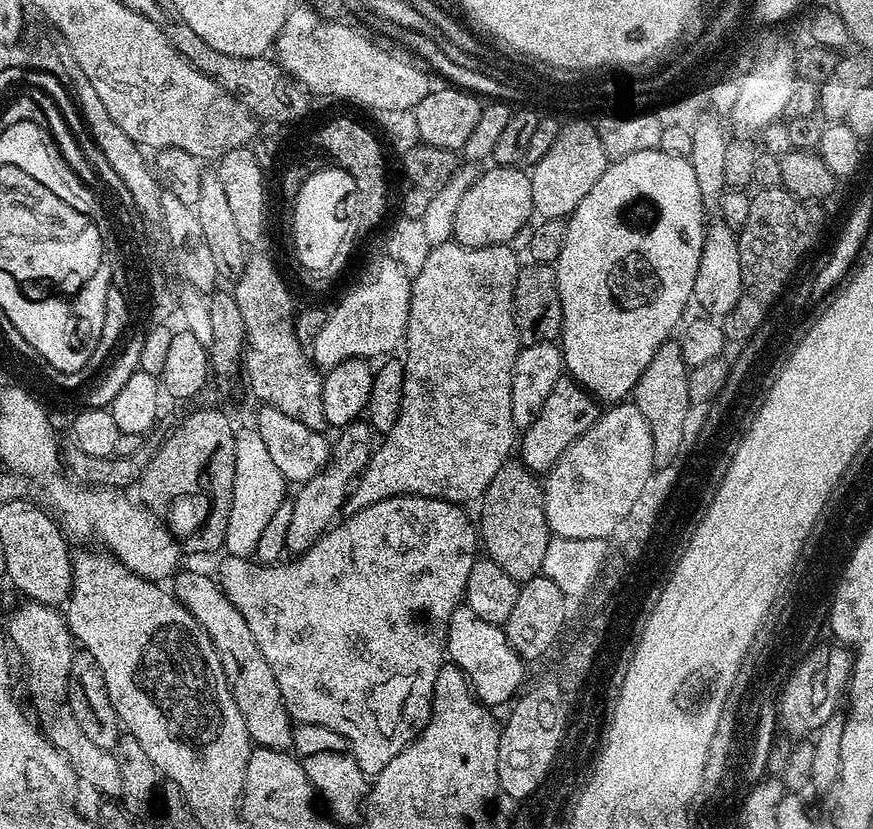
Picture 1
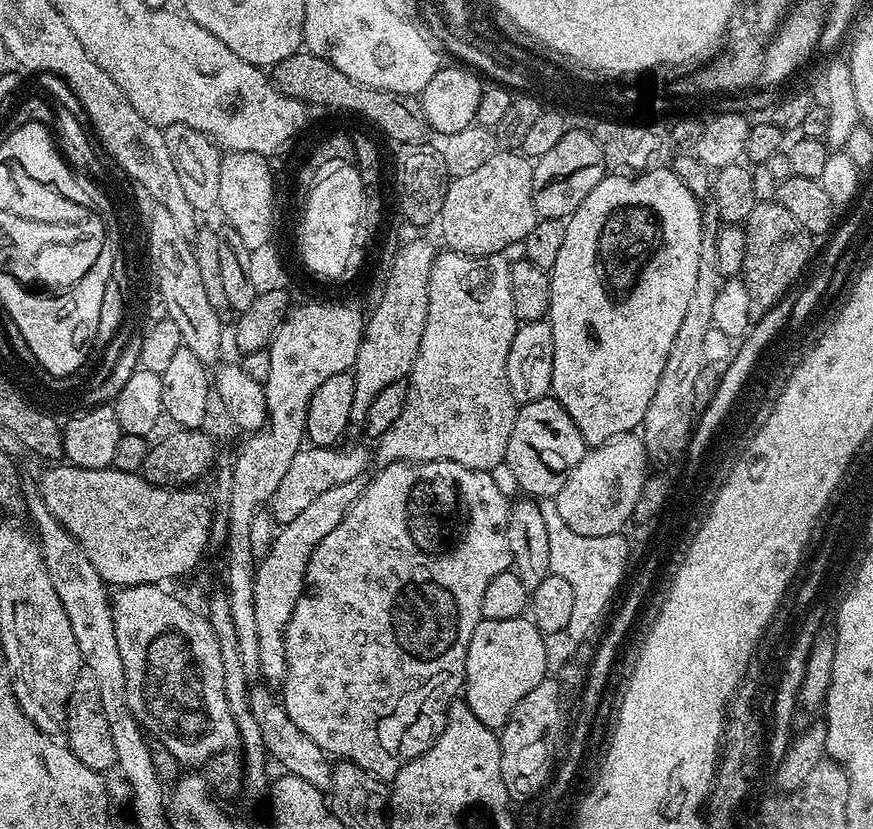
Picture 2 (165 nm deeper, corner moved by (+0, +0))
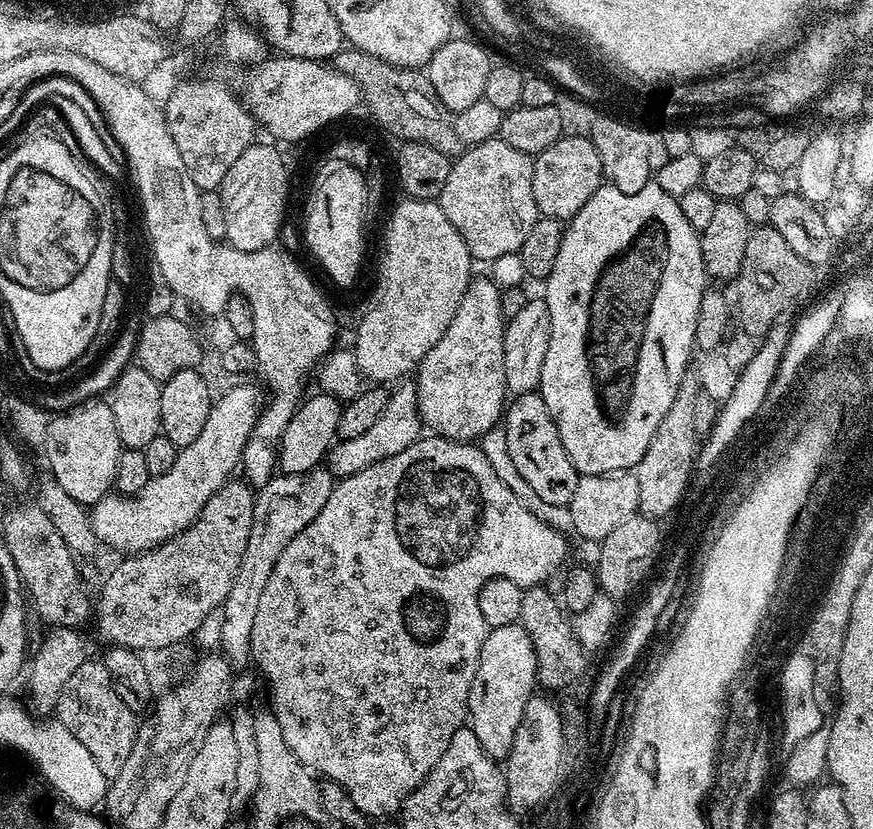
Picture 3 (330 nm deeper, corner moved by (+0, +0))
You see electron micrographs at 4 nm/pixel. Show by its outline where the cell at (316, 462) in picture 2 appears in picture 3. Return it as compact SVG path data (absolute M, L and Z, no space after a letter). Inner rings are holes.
M400 382L391 389L386 410L382 410L382 418L374 422L374 427L365 430L359 438L340 440L333 444L331 452L326 457L326 464L336 478L358 474L358 470L366 470L366 466L374 466L374 462L382 462L382 458L394 458L394 454L402 454L406 446L421 439L421 436L422 421L416 401L416 384Z

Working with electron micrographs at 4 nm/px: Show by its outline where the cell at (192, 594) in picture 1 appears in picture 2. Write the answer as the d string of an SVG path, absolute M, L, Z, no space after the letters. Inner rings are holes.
M256 686L249 693L250 711L262 730L262 741L265 742L265 750L273 761L280 763L285 773L289 776L302 778L302 782L310 782L310 786L321 790L331 789L332 786L332 764L327 752L322 751L294 722L290 722L290 714L286 714L284 701L279 695L276 696L271 687Z

